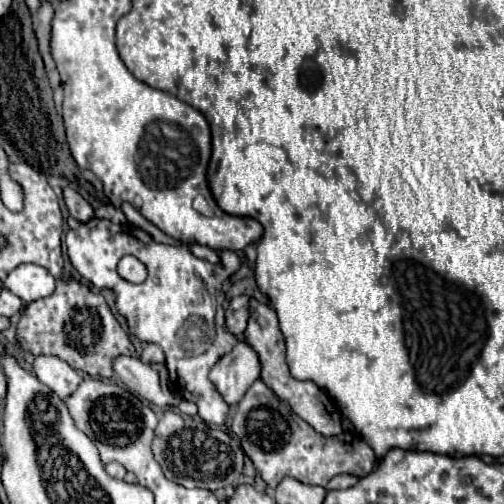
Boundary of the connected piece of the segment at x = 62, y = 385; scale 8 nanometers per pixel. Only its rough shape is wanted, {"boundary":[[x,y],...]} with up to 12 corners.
{"boundary":[[53,355],[35,357],[33,373],[63,401],[81,375]]}

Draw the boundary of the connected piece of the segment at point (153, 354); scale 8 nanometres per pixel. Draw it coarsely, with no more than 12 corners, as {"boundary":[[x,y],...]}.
{"boundary":[[159,345],[143,347],[139,359],[143,363],[165,363]]}

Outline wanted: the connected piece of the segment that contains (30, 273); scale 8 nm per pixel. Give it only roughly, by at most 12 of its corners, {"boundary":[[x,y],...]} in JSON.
{"boundary":[[19,265],[3,281],[23,303],[47,297],[55,279],[39,265]]}

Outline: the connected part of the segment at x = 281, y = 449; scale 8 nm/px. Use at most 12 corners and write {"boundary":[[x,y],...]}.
{"boundary":[[257,379],[231,429],[271,489],[365,477],[375,453],[319,435]]}

